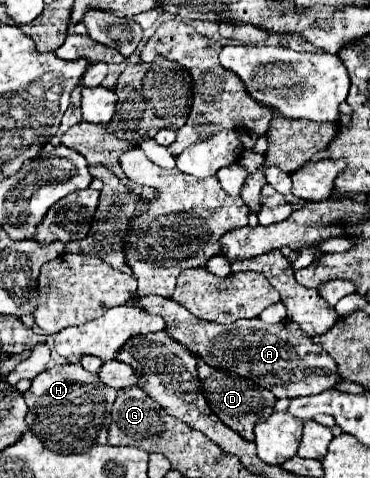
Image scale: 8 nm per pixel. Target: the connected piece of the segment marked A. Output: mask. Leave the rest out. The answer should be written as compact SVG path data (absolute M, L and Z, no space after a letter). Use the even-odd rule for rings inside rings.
M134 296L132 302L152 314L160 314L166 320L166 332L180 344L184 344L192 354L200 356L206 364L222 370L242 370L244 378L250 378L258 386L270 390L276 398L298 398L312 396L336 386L340 378L336 362L304 334L296 322L282 320L278 324L266 324L260 318L236 320L228 326L216 322L204 322L192 316L184 306L172 298L160 296Z

